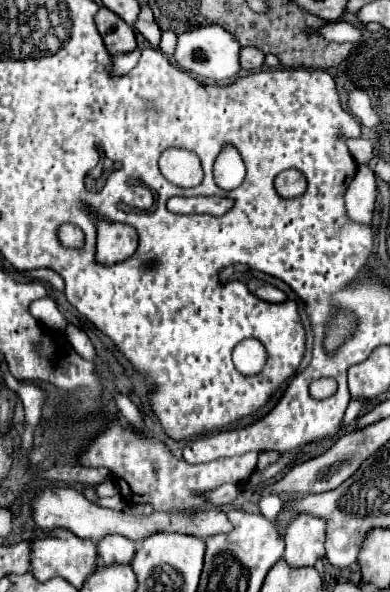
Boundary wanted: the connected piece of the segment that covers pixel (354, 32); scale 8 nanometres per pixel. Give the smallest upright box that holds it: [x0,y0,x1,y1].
[320,21,362,41]

